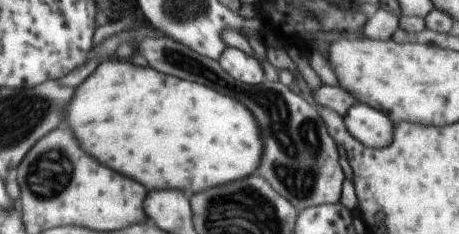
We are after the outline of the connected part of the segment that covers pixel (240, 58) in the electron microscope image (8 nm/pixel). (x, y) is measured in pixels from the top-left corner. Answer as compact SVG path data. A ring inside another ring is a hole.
M229 47L225 54L221 56L220 61L223 68L233 78L245 84L257 86L266 81L267 74L265 74L265 68L261 66L261 62L255 56L247 54L247 52L243 52L239 48Z

